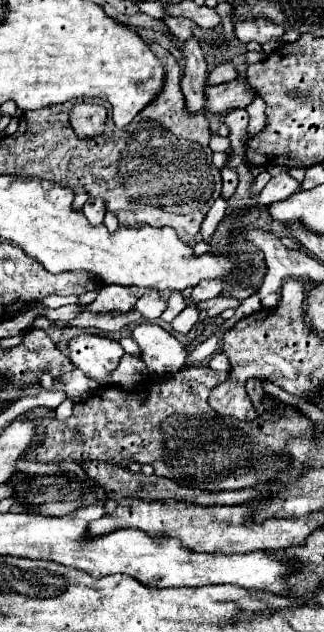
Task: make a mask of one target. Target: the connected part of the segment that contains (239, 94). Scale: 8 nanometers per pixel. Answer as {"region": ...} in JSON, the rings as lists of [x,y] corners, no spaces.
{"region":[[[233,79],[223,85],[207,87],[205,99],[207,99],[207,111],[211,113],[223,113],[231,109],[245,109],[253,103],[257,93],[251,89],[251,85],[245,79]]]}

